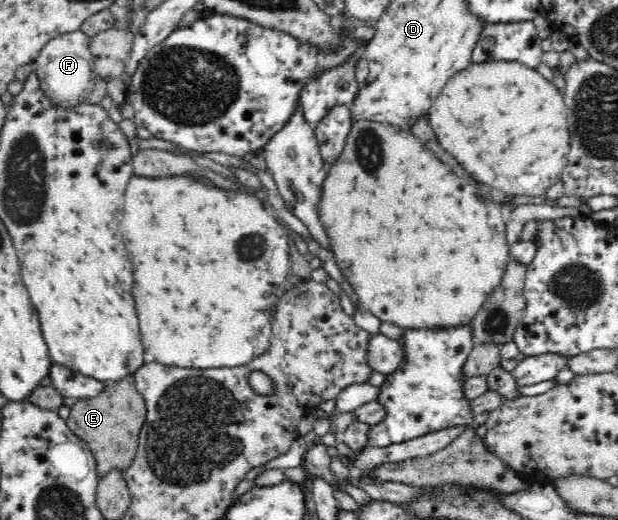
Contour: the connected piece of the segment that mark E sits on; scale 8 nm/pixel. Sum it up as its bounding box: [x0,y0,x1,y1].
[65,374,146,478]

